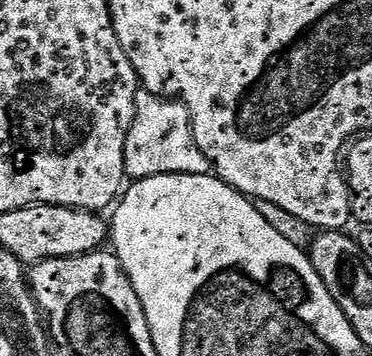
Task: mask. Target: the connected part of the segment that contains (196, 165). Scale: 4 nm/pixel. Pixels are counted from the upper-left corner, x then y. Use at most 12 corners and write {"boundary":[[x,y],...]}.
{"boundary":[[137,94],[125,176],[209,173],[189,108]]}

